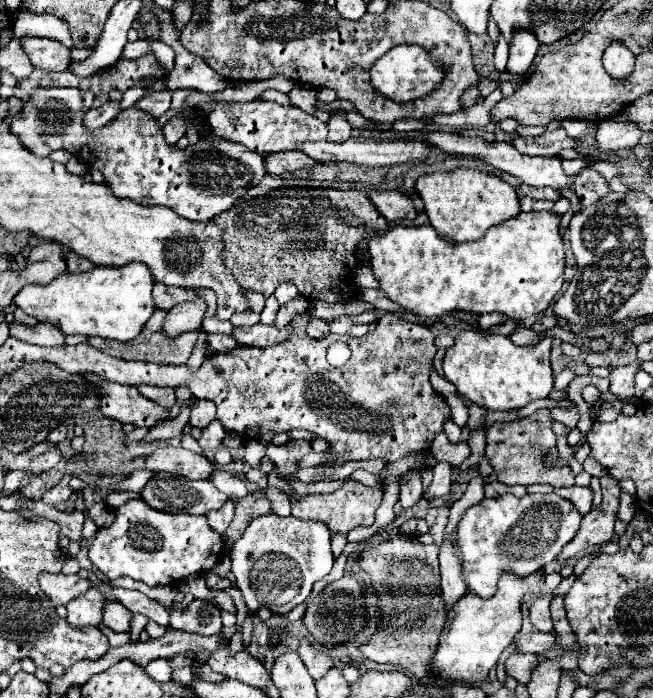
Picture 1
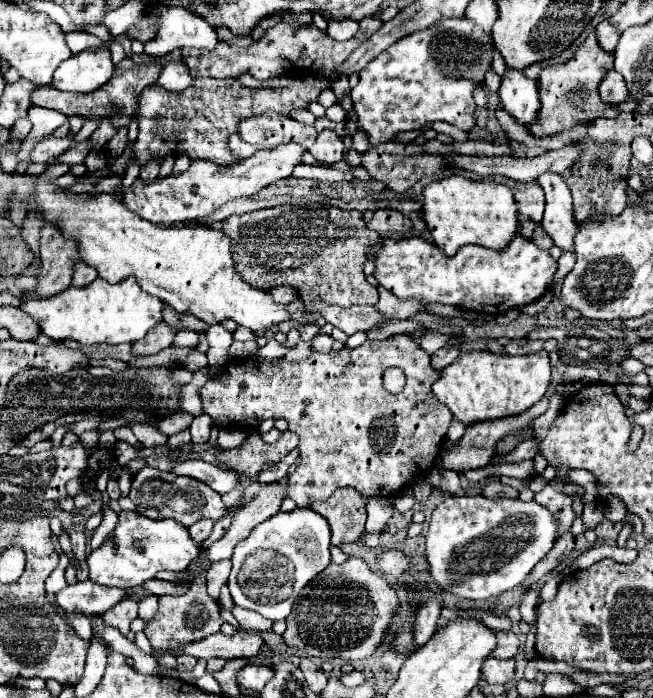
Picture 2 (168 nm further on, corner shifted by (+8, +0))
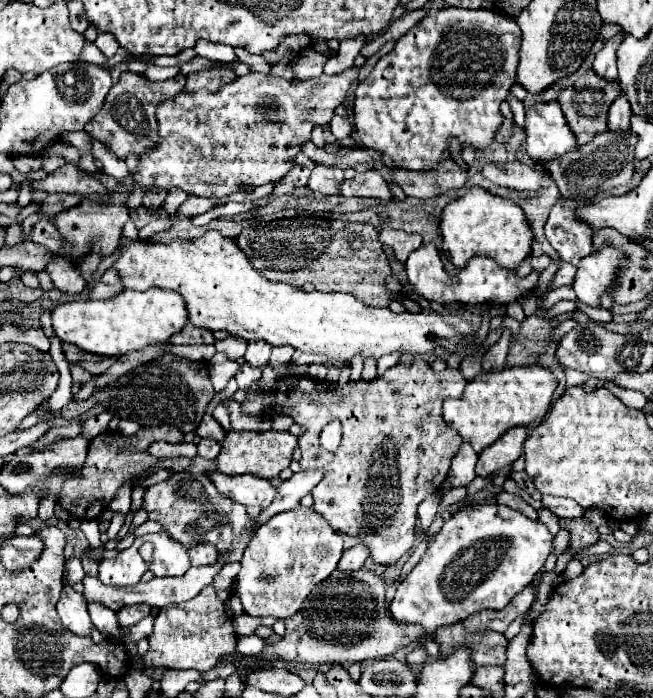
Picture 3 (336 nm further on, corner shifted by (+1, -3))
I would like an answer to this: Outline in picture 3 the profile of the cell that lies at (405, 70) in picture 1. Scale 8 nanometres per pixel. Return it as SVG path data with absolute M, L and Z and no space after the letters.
M443 8L433 16L425 16L417 26L413 26L405 36L401 36L395 42L395 48L381 56L379 62L373 66L371 74L367 76L365 82L361 82L355 90L355 104L353 104L353 126L355 132L361 140L363 146L371 148L371 150L379 150L385 152L395 166L399 168L409 168L409 170L429 170L435 168L437 162L441 160L441 156L447 152L447 138L449 136L457 136L461 144L471 144L473 148L487 148L497 132L497 128L501 126L501 112L499 112L499 104L505 100L505 96L509 94L511 84L515 82L515 68L519 62L519 44L521 44L521 30L515 24L513 18L505 18L501 14L495 14L491 10L467 10L467 8Z

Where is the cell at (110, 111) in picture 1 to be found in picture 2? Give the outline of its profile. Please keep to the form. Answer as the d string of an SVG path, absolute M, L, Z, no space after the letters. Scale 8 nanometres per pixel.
M68 135L68 137L64 137L64 139L46 137L46 139L42 139L40 143L36 143L36 147L32 149L30 159L32 159L34 163L46 163L46 161L50 161L52 157L62 155L62 153L68 149L68 145L72 143L72 139L74 139L72 135Z

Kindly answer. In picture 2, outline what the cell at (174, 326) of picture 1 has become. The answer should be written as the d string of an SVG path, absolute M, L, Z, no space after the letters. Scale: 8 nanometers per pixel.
M160 323L160 325L156 325L154 329L150 329L144 339L132 343L132 355L134 355L134 357L156 355L156 353L160 353L162 349L166 349L166 347L172 345L174 335L176 335L176 331L172 331L170 325Z

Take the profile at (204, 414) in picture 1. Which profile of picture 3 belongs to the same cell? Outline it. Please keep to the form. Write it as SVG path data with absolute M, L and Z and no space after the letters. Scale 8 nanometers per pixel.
M201 438L197 448L199 448L199 456L203 458L215 458L219 454L219 442L215 442L213 438Z

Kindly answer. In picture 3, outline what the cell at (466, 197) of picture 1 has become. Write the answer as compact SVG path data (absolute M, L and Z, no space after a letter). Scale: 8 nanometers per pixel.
M469 188L465 196L451 200L441 212L439 228L443 250L455 268L463 268L473 256L491 256L501 266L515 270L521 260L531 254L531 228L523 210L515 202L483 188Z

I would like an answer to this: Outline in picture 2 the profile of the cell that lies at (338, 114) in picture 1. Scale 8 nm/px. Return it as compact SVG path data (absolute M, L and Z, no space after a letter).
M326 129L318 133L318 139L312 145L310 153L316 157L320 165L334 165L334 163L340 163L344 157L344 143L334 131Z

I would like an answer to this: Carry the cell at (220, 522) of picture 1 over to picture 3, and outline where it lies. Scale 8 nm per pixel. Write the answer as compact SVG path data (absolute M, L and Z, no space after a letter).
M201 542L189 548L189 556L191 556L191 566L203 566L203 564L211 564L211 560L215 560L217 548L213 544Z

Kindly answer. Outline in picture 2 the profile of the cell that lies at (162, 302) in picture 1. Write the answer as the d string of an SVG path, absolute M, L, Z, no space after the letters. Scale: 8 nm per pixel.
M164 305L164 321L176 331L182 331L182 329L190 329L190 331L196 331L196 333L208 331L208 325L204 325L204 321L200 321L192 315L180 315L170 305Z

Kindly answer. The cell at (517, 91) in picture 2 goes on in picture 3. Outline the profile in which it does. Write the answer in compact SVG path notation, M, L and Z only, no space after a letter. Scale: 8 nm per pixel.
M537 102L525 110L525 150L531 160L545 162L577 148L573 132L557 102Z

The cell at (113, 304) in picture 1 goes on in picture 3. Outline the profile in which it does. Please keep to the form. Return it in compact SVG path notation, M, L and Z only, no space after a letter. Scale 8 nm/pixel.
M149 288L145 292L123 290L109 300L61 302L51 310L51 320L57 338L63 342L75 344L91 354L121 356L131 350L143 350L153 342L167 342L187 324L187 310L177 292Z

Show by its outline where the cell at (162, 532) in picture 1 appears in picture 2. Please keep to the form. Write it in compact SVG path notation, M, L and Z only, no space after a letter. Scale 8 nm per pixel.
M122 511L116 535L110 541L104 541L96 551L88 555L90 579L106 587L138 587L148 579L154 579L158 571L182 571L194 561L200 553L200 547L190 539L188 529L172 519L152 521L140 513Z

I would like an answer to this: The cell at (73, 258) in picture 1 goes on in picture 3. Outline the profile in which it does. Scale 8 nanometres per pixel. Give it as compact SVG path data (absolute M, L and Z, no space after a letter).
M109 268L101 278L99 282L89 290L89 298L97 298L97 300L107 300L115 294L119 294L123 290L123 286L119 284L119 278L117 278L117 272L113 268Z

